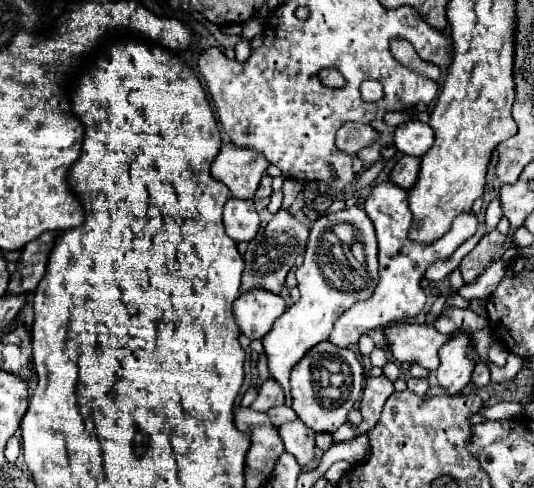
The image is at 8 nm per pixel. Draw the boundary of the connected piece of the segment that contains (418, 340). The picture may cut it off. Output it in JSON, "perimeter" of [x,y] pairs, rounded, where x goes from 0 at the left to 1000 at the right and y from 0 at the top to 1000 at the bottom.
{"perimeter":[[[762,660],[728,664],[717,672],[717,684],[743,742],[785,746],[803,758],[818,758],[822,750],[818,717],[841,693],[837,684],[826,684],[796,664],[762,664]]]}

